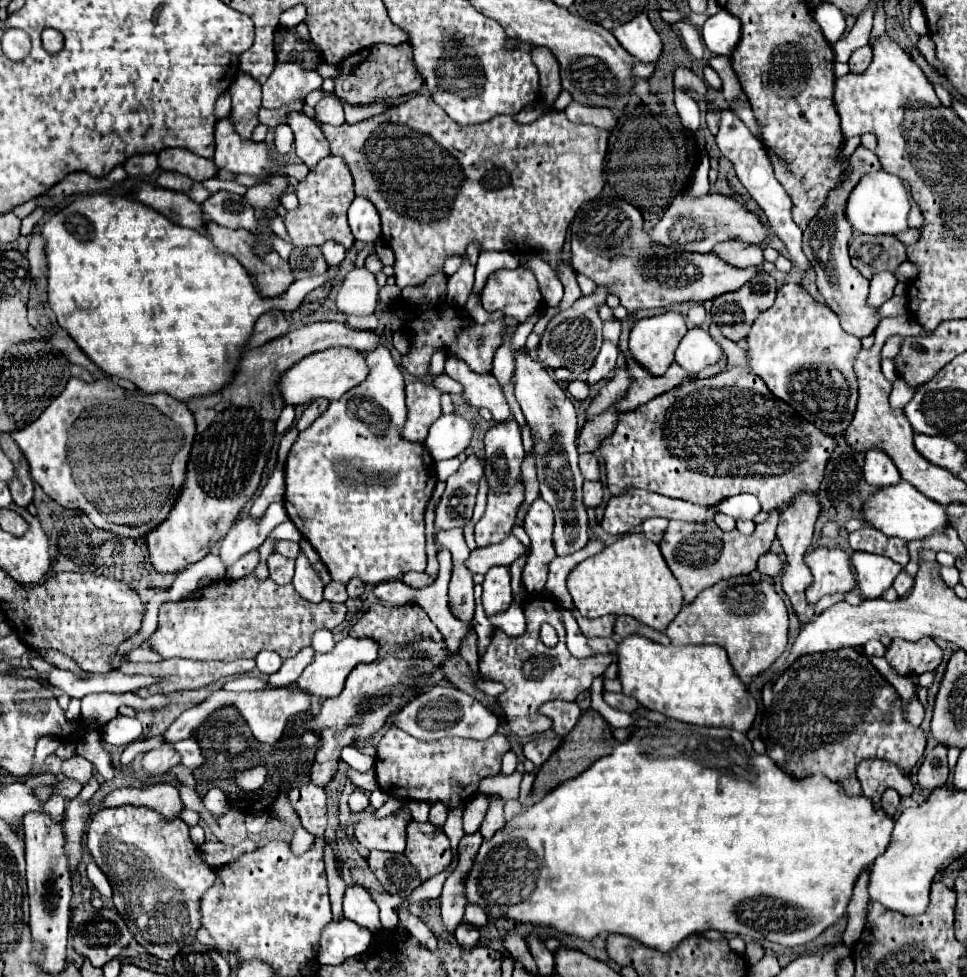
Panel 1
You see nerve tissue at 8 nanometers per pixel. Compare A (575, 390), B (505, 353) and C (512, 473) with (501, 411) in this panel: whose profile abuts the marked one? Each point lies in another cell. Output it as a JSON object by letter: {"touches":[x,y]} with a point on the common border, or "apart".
{"A":"apart","B":{"touches":[503,392]},"C":{"touches":[502,420]}}

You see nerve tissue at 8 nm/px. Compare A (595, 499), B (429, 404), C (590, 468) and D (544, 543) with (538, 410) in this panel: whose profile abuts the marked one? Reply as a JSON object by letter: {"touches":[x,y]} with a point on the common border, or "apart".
{"A":{"touches":[582,495]},"B":"apart","C":{"touches":[579,468]},"D":{"touches":[554,523]}}

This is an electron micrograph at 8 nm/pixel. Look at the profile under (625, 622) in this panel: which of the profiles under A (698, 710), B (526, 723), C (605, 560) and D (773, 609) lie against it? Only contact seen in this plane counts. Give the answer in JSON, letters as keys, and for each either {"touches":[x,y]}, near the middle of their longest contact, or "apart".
{"A":{"touches":[648,638]},"B":"apart","C":{"touches":[641,622]},"D":{"touches":[668,637]}}

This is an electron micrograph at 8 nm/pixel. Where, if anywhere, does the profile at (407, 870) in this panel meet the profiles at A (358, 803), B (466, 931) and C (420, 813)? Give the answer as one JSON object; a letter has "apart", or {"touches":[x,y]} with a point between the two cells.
{"A":"apart","B":"apart","C":"apart"}

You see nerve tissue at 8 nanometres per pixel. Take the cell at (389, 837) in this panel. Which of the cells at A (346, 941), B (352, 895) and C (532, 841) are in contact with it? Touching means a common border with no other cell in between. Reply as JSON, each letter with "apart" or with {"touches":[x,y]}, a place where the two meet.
{"A":"apart","B":"apart","C":"apart"}

